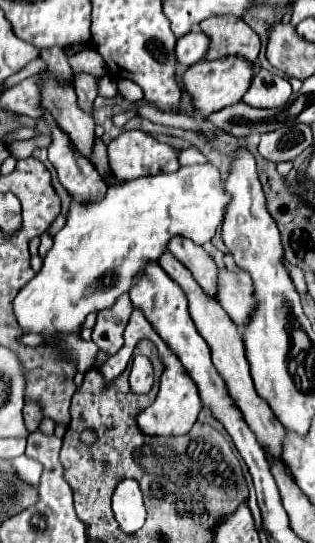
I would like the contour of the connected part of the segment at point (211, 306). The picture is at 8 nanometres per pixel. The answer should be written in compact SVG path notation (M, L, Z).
M165 252L159 260L159 266L169 274L171 280L175 280L183 292L187 294L187 300L189 300L189 314L199 330L199 334L205 338L205 342L209 344L211 348L211 356L213 356L213 364L217 368L217 372L221 374L221 378L227 382L227 388L229 388L229 394L233 396L233 400L237 402L239 410L245 414L245 420L249 422L249 426L253 426L253 434L257 438L257 442L261 442L261 448L263 452L283 464L285 472L289 474L289 478L293 478L287 462L283 460L283 442L285 442L285 434L283 434L283 426L279 424L279 420L273 416L271 408L263 402L263 398L259 398L259 394L255 392L255 386L253 386L253 380L251 380L251 374L249 374L249 362L245 358L245 348L243 348L243 338L237 330L237 326L233 324L233 320L225 314L225 310L215 302L211 300L203 290L201 286L195 282L195 278L189 274L189 270L171 254L171 252Z

